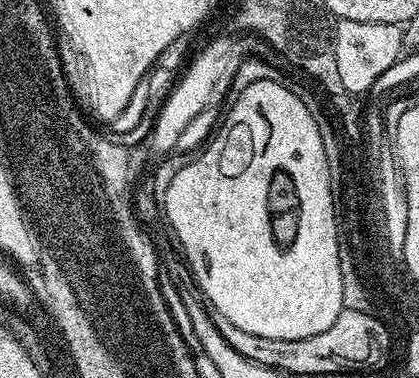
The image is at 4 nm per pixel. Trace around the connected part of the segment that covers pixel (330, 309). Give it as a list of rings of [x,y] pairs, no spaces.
[[[267,81],[266,84],[254,84],[249,92],[241,96],[241,104],[233,108],[233,116],[229,116],[229,124],[225,124],[225,132],[221,132],[221,140],[205,152],[201,160],[193,168],[185,168],[177,180],[173,180],[173,188],[169,188],[169,225],[175,230],[177,243],[184,255],[193,279],[212,311],[218,316],[227,318],[227,322],[235,322],[239,330],[247,334],[255,334],[259,338],[272,340],[306,340],[315,334],[323,334],[339,318],[344,309],[343,278],[340,276],[339,242],[337,241],[337,218],[333,209],[332,178],[329,176],[327,154],[324,152],[323,138],[320,137],[316,115],[308,103],[293,93],[292,87],[279,81]]]

